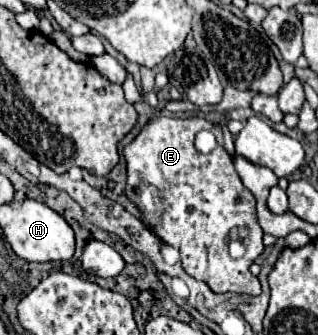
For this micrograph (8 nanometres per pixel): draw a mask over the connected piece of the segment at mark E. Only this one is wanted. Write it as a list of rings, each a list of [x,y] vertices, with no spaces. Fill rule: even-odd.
[[[157,116],[149,120],[141,132],[133,138],[123,148],[123,156],[127,162],[127,198],[141,210],[143,218],[149,222],[153,234],[157,234],[167,246],[173,246],[179,256],[183,270],[193,276],[195,280],[203,280],[213,292],[239,292],[239,294],[249,294],[249,296],[259,296],[261,294],[261,284],[257,276],[251,274],[251,264],[255,258],[259,258],[265,250],[261,238],[263,230],[257,224],[257,208],[255,208],[255,196],[243,186],[239,174],[233,168],[233,160],[227,154],[223,146],[223,134],[221,128],[215,126],[213,122],[193,116],[193,118],[175,118],[175,116]],[[199,130],[211,130],[217,138],[217,148],[211,154],[201,154],[195,150],[195,134]],[[245,226],[249,228],[247,236],[247,252],[243,258],[235,260],[229,256],[225,238],[227,234],[237,228]]]

